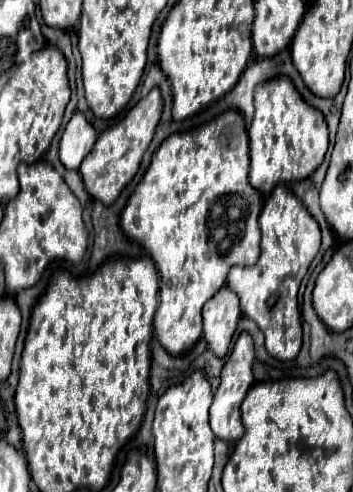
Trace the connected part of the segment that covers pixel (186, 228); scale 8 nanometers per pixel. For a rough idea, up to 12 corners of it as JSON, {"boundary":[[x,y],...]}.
{"boundary":[[239,111],[167,137],[121,213],[171,355],[259,257]]}

